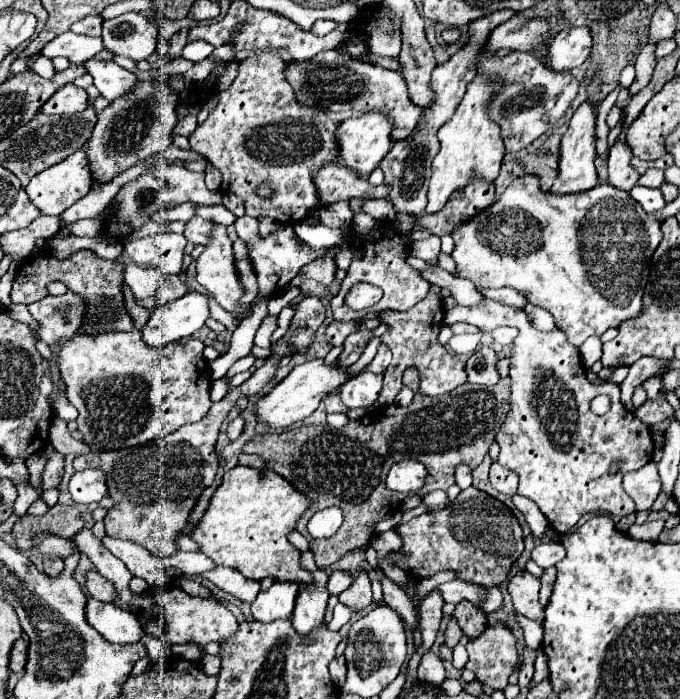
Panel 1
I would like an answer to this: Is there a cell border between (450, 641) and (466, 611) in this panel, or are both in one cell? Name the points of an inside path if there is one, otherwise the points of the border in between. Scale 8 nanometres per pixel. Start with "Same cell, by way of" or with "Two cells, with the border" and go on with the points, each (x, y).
Two cells, with the border (452, 616), (459, 622), (459, 627), (461, 627), (461, 629), (463, 630), (464, 635)

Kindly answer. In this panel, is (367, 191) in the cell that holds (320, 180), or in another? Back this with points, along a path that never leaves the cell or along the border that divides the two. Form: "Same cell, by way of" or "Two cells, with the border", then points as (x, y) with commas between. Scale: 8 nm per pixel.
Same cell, by way of (344, 188)

